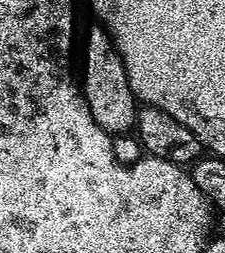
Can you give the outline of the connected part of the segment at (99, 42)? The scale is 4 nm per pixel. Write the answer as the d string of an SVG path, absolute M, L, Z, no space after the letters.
M95 25L88 31L84 39L84 79L82 75L82 90L88 108L94 113L94 117L104 126L109 133L128 133L137 126L138 96L128 81L128 72L124 70L124 58L116 50L115 42L103 26Z

